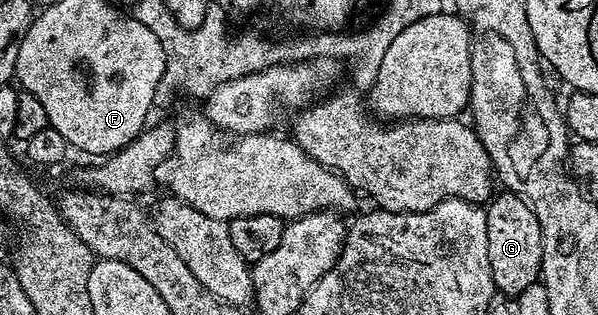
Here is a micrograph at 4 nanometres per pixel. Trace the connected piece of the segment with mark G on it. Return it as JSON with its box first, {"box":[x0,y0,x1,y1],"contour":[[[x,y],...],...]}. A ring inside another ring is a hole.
{"box":[486,190,542,296],"contour":[[[503,190],[502,195],[495,194],[486,207],[486,220],[488,221],[488,265],[492,273],[495,288],[503,296],[518,295],[528,289],[533,283],[539,282],[542,274],[542,234],[540,221],[536,221],[536,213],[518,195]]]}

